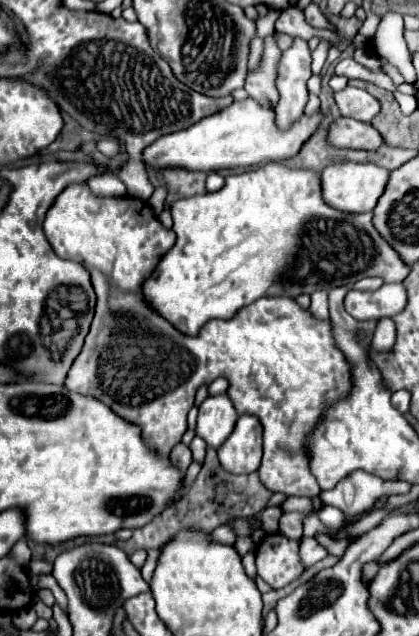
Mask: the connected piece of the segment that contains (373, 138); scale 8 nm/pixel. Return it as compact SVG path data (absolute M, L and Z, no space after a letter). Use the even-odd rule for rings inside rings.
M340 117L330 125L328 139L334 147L366 151L374 151L384 143L382 135L370 123L362 123L348 117Z

